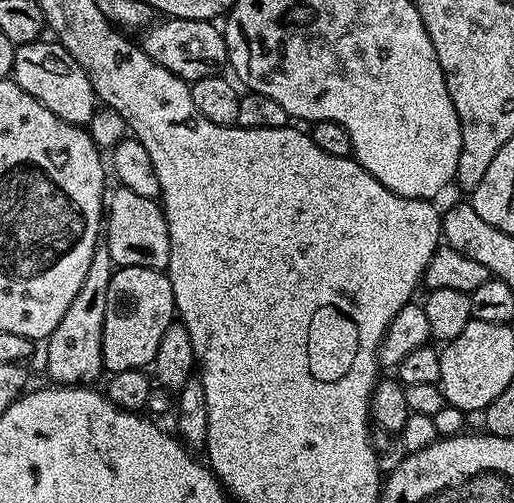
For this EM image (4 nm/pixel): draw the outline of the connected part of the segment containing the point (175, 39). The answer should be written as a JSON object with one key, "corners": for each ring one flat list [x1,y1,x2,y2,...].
{"corners":[[162,18,154,22,144,32,145,40,139,43,142,51,147,53,163,69,171,69,171,73,192,85,195,80,212,75,220,75,226,70,229,58,222,28,208,19,171,19]]}

